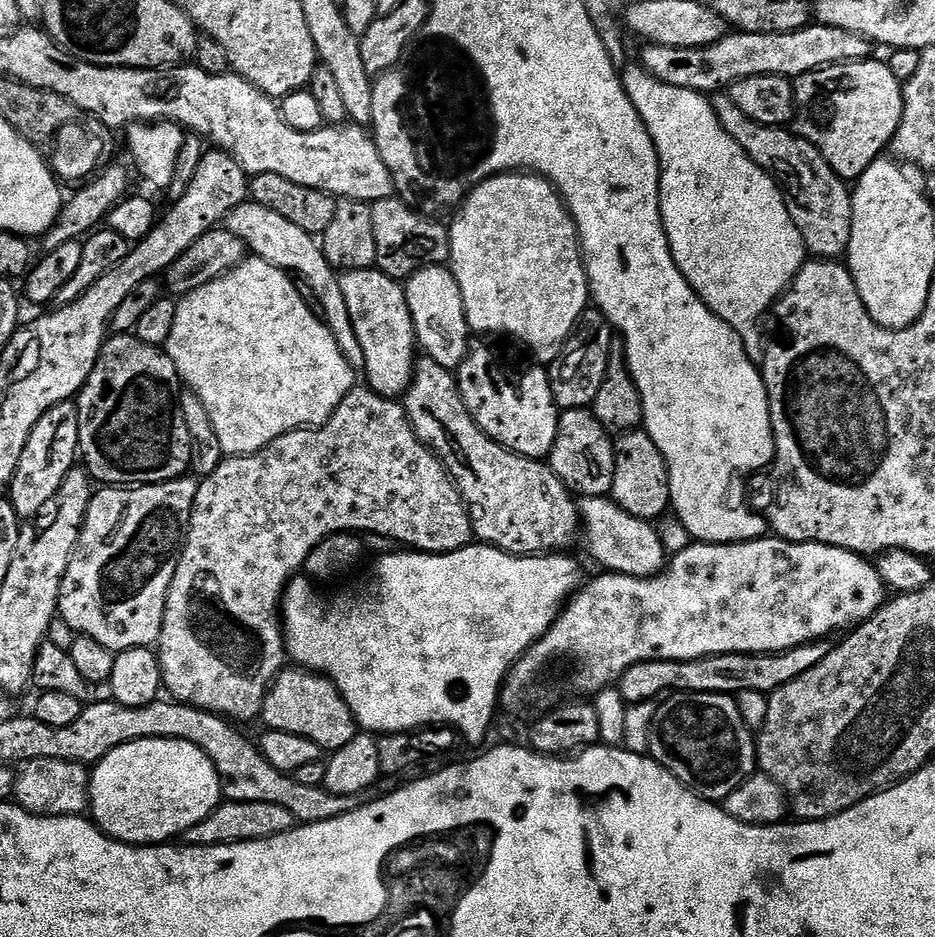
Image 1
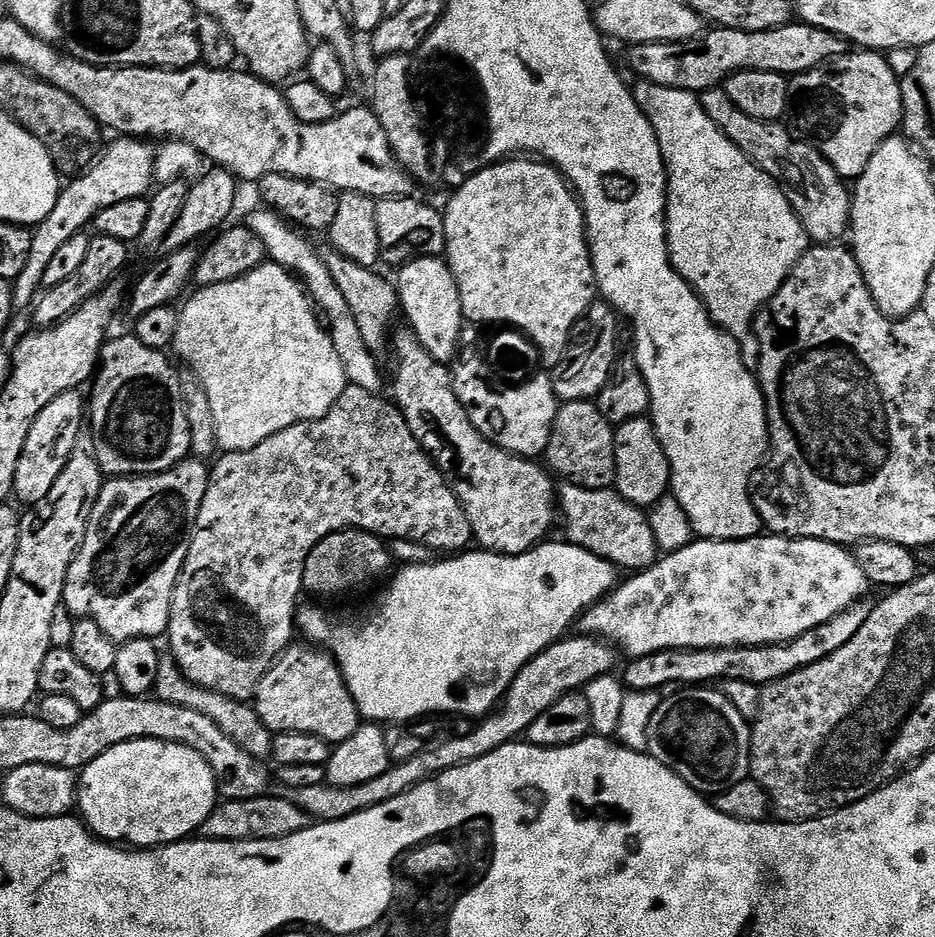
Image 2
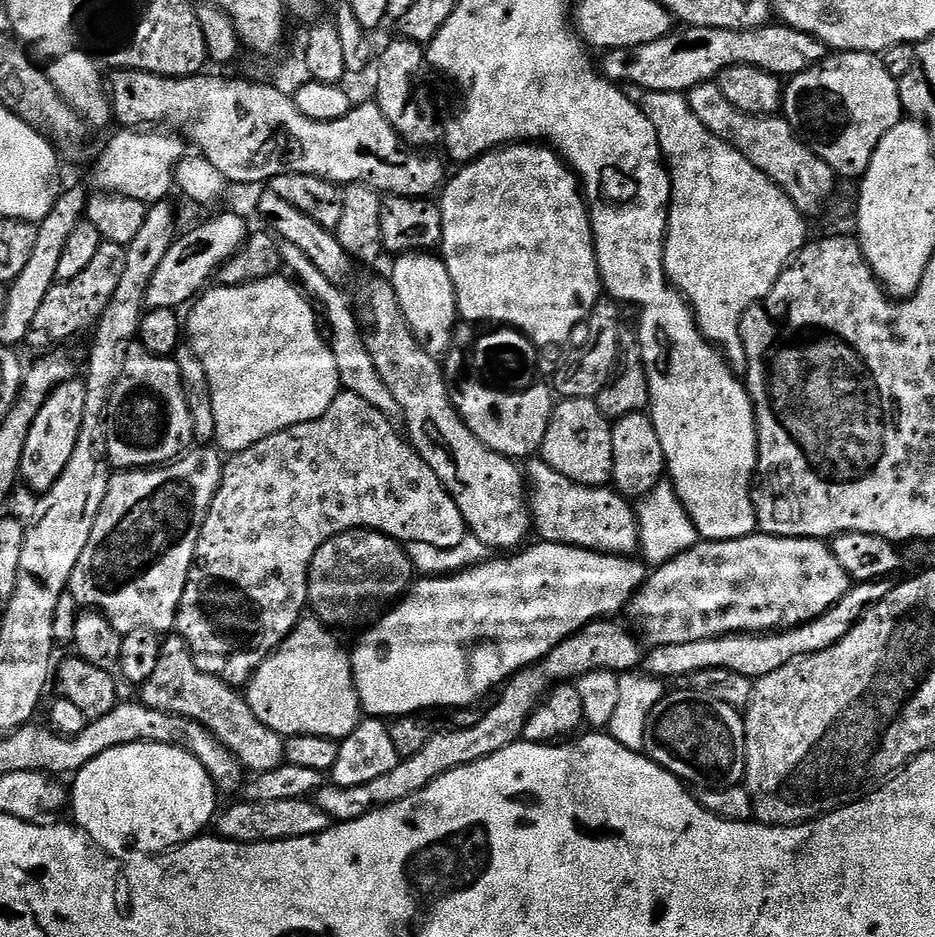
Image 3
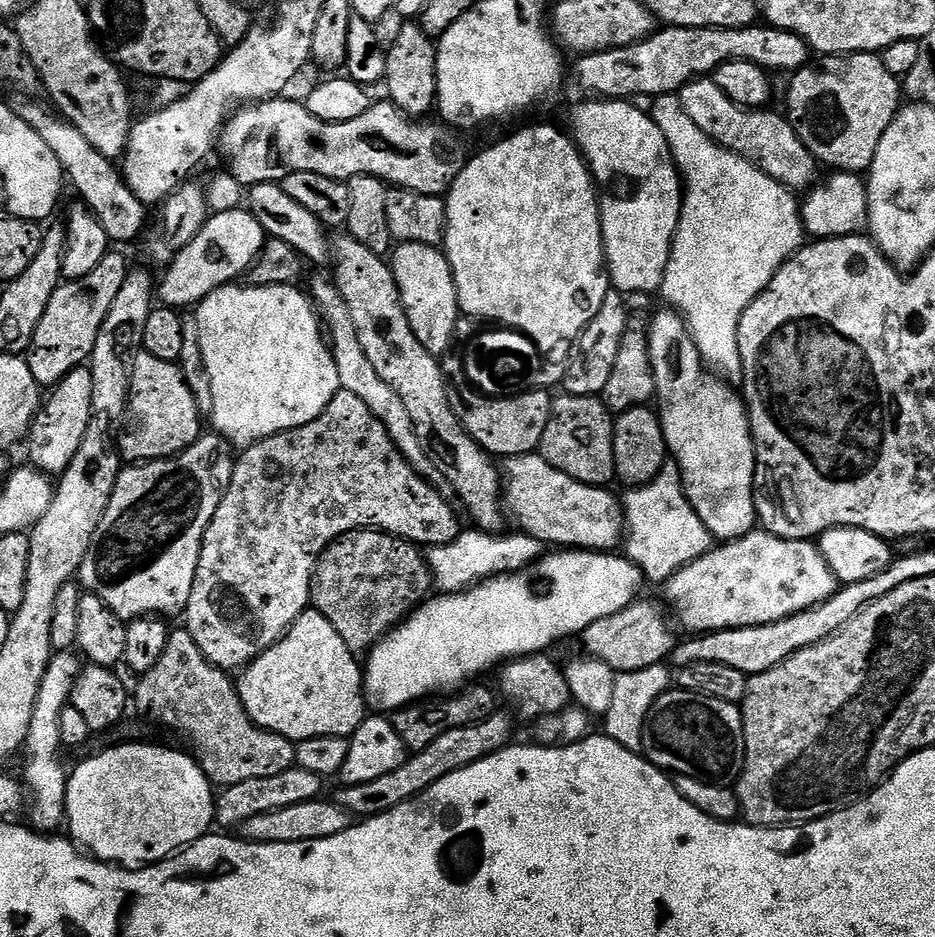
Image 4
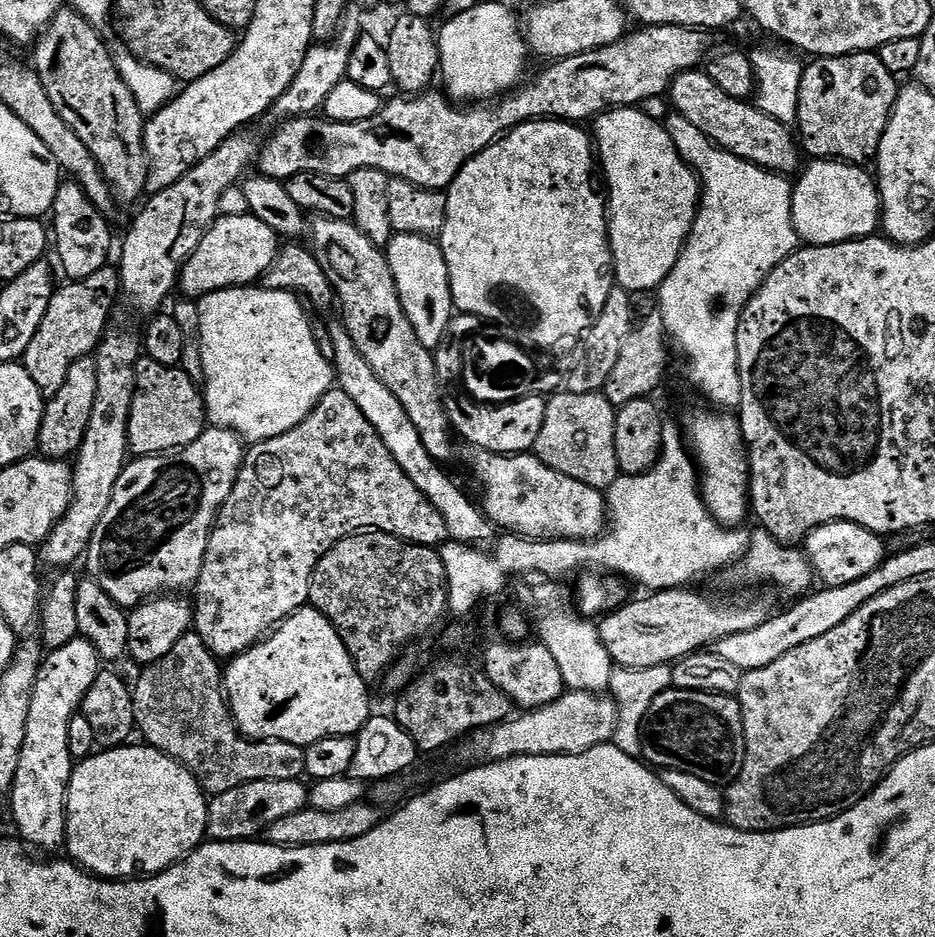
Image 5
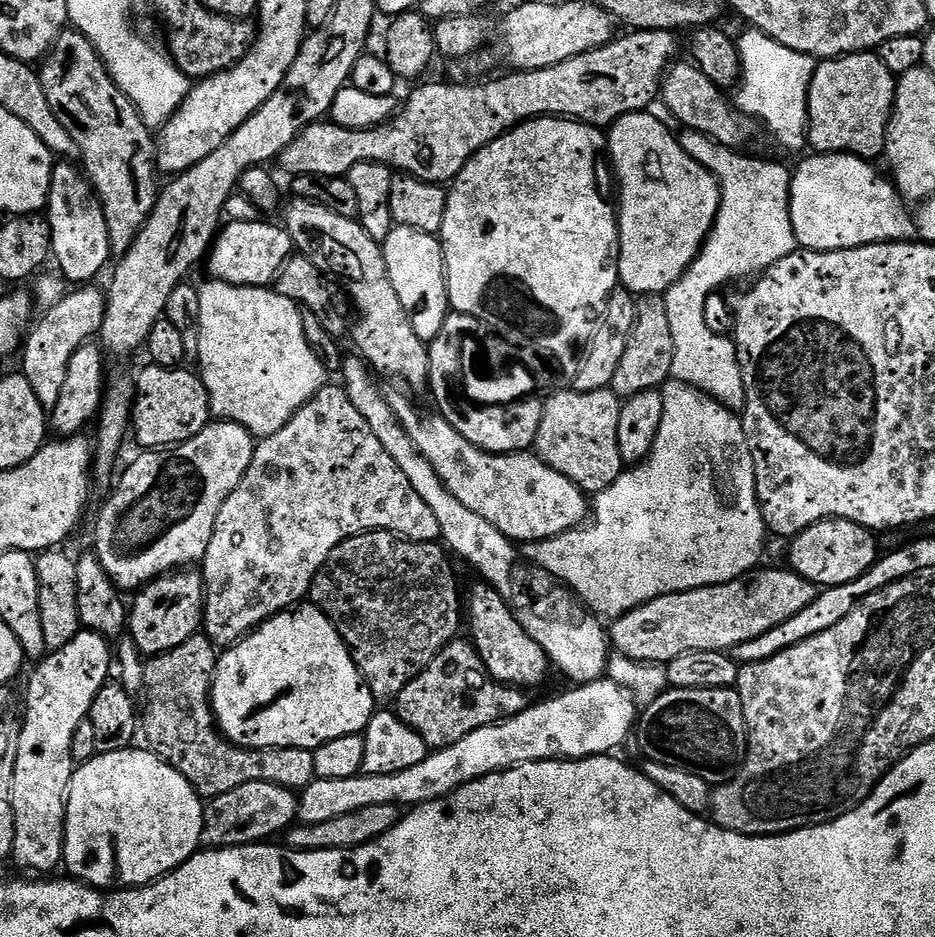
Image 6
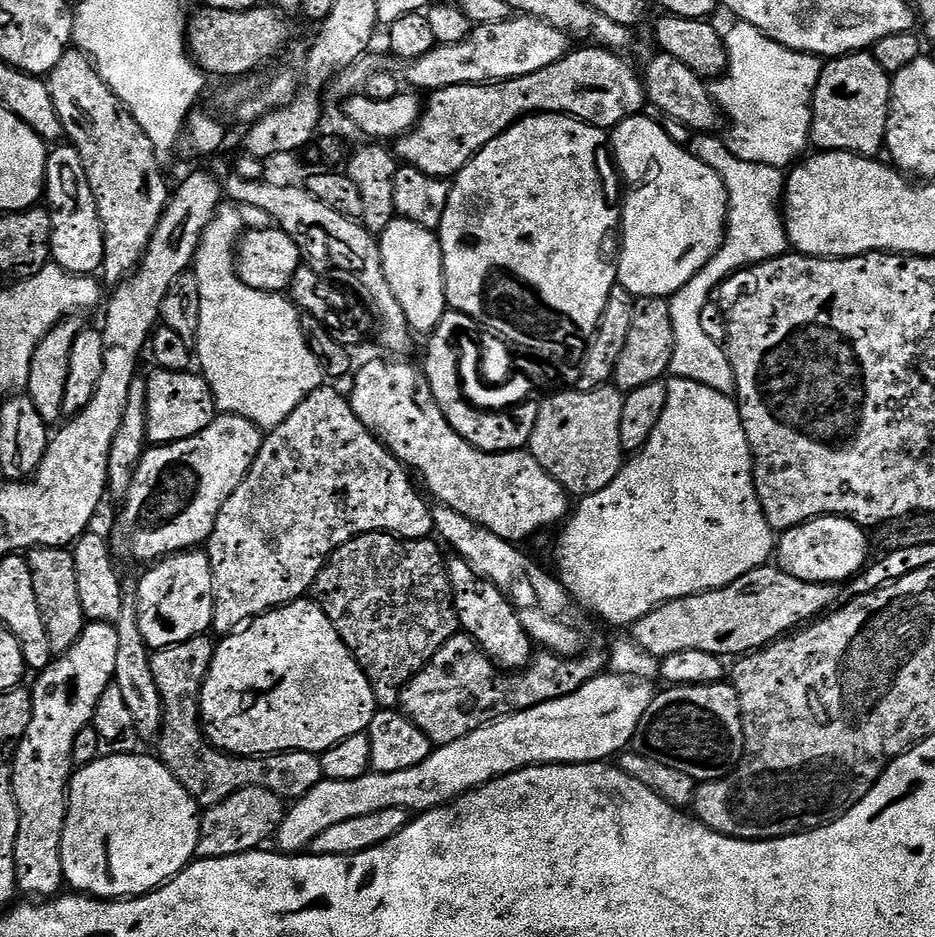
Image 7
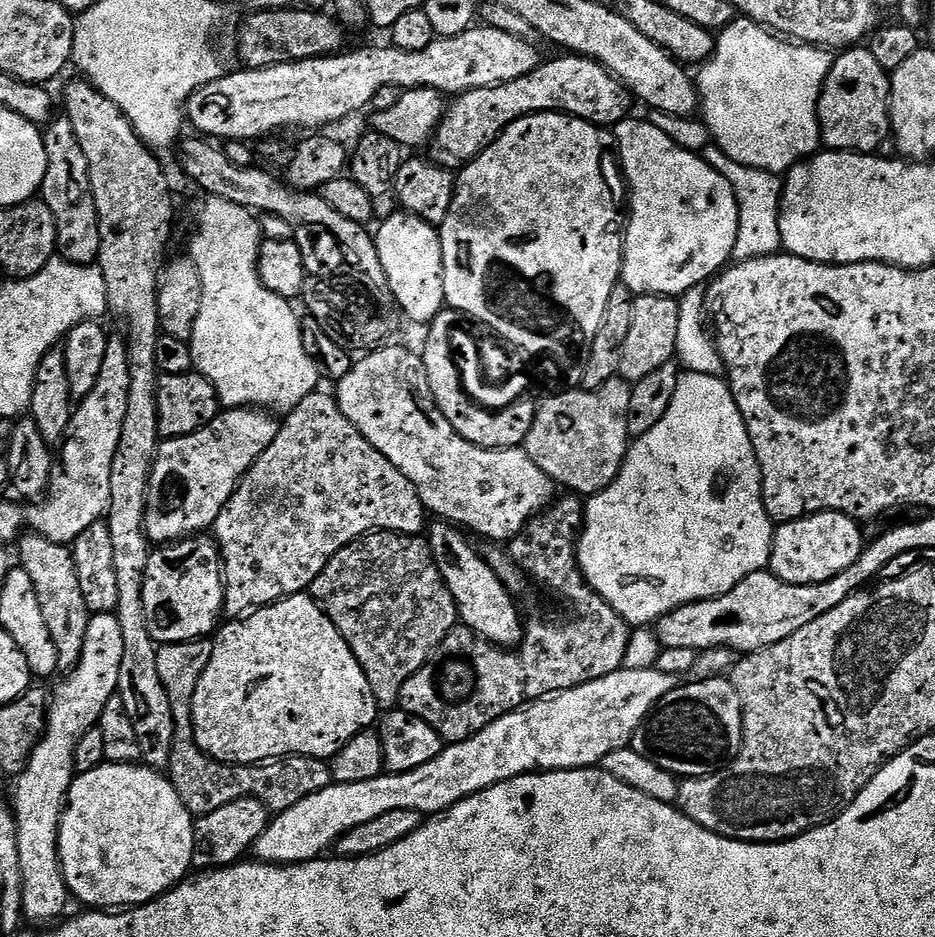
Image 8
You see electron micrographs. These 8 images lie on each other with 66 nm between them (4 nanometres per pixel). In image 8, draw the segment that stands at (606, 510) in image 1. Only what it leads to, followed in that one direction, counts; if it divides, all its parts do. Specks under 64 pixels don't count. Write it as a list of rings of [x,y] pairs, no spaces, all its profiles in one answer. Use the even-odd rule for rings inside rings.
[[[381,346],[375,352],[361,355],[350,372],[335,385],[334,395],[342,414],[354,422],[378,454],[386,457],[411,482],[431,515],[433,512],[441,521],[492,540],[488,542],[510,542],[533,516],[539,516],[553,503],[557,485],[529,458],[523,447],[479,448],[466,442],[466,438],[446,422],[434,402],[434,394],[430,394],[430,378],[426,378],[423,355],[416,353],[415,356],[408,348],[392,347]]]

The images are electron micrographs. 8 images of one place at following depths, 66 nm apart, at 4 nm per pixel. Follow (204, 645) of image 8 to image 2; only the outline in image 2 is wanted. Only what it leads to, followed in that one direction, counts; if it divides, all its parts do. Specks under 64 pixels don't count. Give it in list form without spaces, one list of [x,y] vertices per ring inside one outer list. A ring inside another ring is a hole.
[[[171,658],[161,659],[158,666],[158,678],[154,689],[155,699],[168,702],[174,706],[184,706],[186,710],[196,710],[210,718],[230,738],[258,760],[267,761],[272,755],[272,738],[274,733],[258,718],[255,707],[251,703],[226,698],[217,692],[210,692],[187,680],[182,670]]]

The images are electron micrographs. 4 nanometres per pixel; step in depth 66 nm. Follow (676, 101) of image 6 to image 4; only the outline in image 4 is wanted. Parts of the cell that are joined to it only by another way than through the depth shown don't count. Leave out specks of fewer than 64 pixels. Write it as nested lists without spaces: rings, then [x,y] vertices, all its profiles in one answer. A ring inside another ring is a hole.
[[[711,78],[692,80],[680,89],[678,95],[682,110],[690,114],[690,122],[694,122],[694,126],[698,126],[698,130],[702,130],[702,134],[706,134],[718,146],[745,156],[755,168],[761,168],[766,174],[770,174],[770,178],[792,189],[793,193],[803,193],[817,183],[818,162],[790,126],[787,115],[780,113],[779,116],[773,110],[745,110],[730,102],[730,98],[726,98],[726,94],[718,90]]]

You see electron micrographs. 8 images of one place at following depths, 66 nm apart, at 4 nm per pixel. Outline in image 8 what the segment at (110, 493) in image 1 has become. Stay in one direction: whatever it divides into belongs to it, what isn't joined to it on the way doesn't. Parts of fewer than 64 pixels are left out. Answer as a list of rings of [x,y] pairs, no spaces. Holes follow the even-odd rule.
[[[229,408],[221,411],[219,416],[215,416],[214,419],[208,423],[208,427],[198,430],[194,434],[165,439],[163,443],[161,443],[159,455],[156,457],[156,465],[152,467],[150,482],[148,483],[148,501],[144,507],[144,532],[148,535],[149,541],[151,541],[153,545],[163,546],[169,542],[182,540],[186,536],[194,536],[203,533],[205,530],[211,529],[213,525],[215,525],[218,514],[222,514],[226,502],[230,502],[230,498],[236,492],[236,487],[240,484],[240,478],[245,476],[245,474],[252,469],[253,462],[267,450],[270,446],[270,442],[274,442],[280,425],[281,421],[268,410],[261,410],[258,408]]]

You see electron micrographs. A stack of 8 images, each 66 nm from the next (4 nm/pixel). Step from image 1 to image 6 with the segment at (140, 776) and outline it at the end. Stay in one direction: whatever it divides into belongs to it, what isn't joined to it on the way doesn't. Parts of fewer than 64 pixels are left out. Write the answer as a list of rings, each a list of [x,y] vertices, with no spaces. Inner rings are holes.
[[[133,746],[123,748],[117,752],[98,754],[90,762],[79,765],[73,771],[72,781],[68,783],[63,867],[65,869],[68,868],[67,875],[69,877],[79,880],[80,883],[88,885],[89,888],[97,890],[127,890],[130,888],[142,888],[146,884],[153,884],[154,881],[160,880],[163,876],[168,875],[169,872],[173,872],[178,866],[185,864],[201,847],[200,839],[202,838],[202,826],[204,825],[205,801],[196,793],[194,786],[190,786],[190,782],[186,782],[186,778],[182,778],[182,774],[178,774],[178,770],[174,770],[174,766],[170,766],[155,752],[141,748]]]

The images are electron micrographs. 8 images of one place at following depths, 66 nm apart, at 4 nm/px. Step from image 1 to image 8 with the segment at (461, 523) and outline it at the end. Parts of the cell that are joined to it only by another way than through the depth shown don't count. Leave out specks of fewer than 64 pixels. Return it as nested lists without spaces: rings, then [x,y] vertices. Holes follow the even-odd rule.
[[[324,390],[311,392],[306,398],[302,398],[302,402],[298,402],[296,408],[283,417],[274,442],[270,442],[267,450],[253,462],[252,469],[240,478],[236,492],[230,498],[230,502],[226,502],[222,514],[218,514],[216,519],[214,539],[220,550],[224,578],[223,615],[228,618],[240,618],[255,609],[264,608],[267,604],[285,600],[287,596],[307,593],[312,587],[314,578],[318,578],[318,574],[322,574],[326,562],[330,562],[330,558],[334,558],[334,554],[338,554],[338,550],[342,550],[352,540],[357,540],[358,537],[367,536],[369,532],[377,530],[400,532],[403,536],[418,536],[426,528],[424,516],[426,517],[426,509],[424,503],[420,501],[420,495],[414,490],[414,486],[386,457],[378,454],[378,450],[374,450],[374,446],[370,446],[370,442],[366,442],[366,438],[354,426],[354,422],[350,422],[350,418],[346,418],[346,414],[342,414],[340,403],[337,402],[335,395],[328,393],[327,396]]]

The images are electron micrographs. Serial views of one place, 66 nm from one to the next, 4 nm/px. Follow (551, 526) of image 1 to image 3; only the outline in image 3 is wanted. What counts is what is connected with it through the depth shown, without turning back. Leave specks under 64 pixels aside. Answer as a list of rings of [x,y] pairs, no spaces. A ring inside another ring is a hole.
[[[387,279],[372,280],[369,284],[362,285],[360,293],[354,296],[354,300],[358,305],[358,319],[368,353],[374,362],[374,370],[378,370],[382,382],[386,382],[386,390],[394,394],[394,402],[398,402],[400,416],[408,427],[406,436],[412,447],[428,463],[430,470],[438,474],[442,486],[452,495],[458,510],[462,510],[462,518],[469,533],[474,538],[478,538],[478,542],[482,542],[490,550],[519,549],[525,543],[523,540],[527,538],[528,532],[530,536],[534,528],[530,511],[530,492],[526,487],[526,476],[521,465],[519,468],[516,465],[519,463],[515,459],[487,448],[466,426],[466,422],[452,404],[441,361],[437,357],[426,354],[426,350],[422,350],[422,346],[414,338],[402,314],[398,294]]]

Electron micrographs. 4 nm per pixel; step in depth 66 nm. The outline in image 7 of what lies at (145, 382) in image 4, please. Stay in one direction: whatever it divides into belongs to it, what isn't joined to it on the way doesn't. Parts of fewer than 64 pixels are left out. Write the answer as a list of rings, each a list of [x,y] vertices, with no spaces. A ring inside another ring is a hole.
[[[156,370],[153,373],[153,376],[147,377],[146,390],[146,434],[149,445],[159,446],[185,440],[206,430],[206,426],[210,426],[210,422],[216,419],[218,415],[216,396],[204,381],[203,375],[192,370],[187,372]]]

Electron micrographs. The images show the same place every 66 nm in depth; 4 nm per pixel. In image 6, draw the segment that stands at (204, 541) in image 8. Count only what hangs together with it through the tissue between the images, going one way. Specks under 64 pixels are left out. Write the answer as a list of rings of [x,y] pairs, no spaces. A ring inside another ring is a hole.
[[[177,570],[145,584],[135,593],[136,601],[131,601],[127,635],[148,658],[174,650],[174,646],[182,646],[186,638],[201,631],[205,595],[203,575],[196,570]]]

